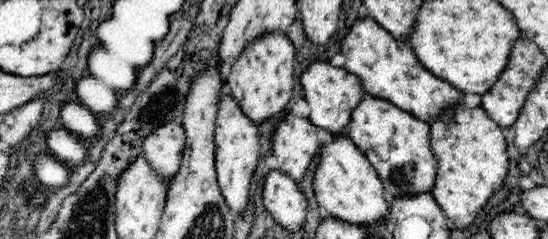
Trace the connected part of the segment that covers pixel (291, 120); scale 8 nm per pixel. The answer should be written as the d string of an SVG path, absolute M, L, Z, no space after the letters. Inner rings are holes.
M290 111L275 127L272 137L274 156L280 171L296 182L305 179L308 166L321 150L316 128L309 119L299 118Z

